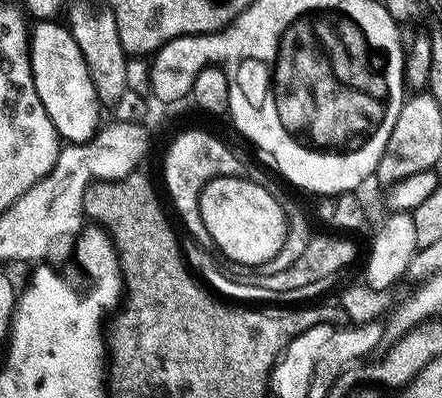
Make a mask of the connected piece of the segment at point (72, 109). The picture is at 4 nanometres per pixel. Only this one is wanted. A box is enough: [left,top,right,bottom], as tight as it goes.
[31,20,102,143]

